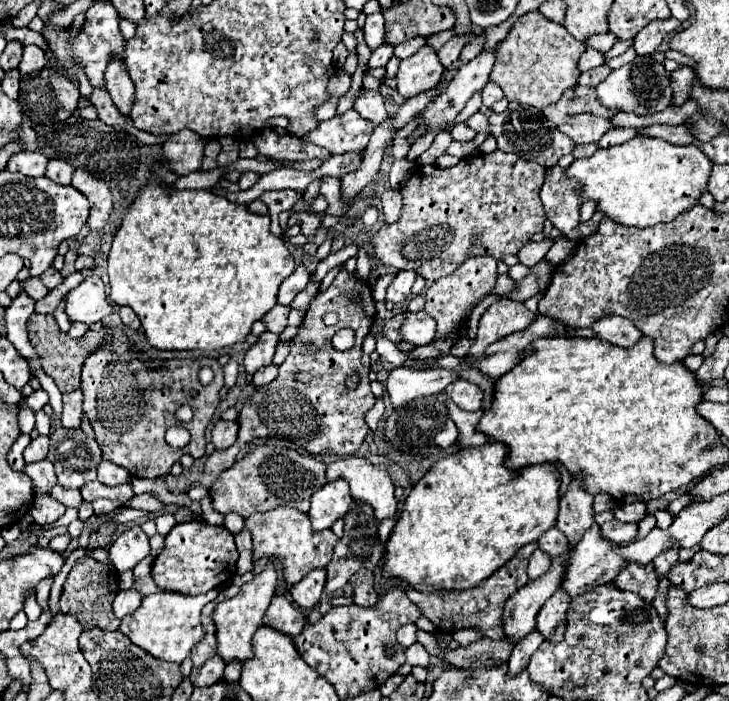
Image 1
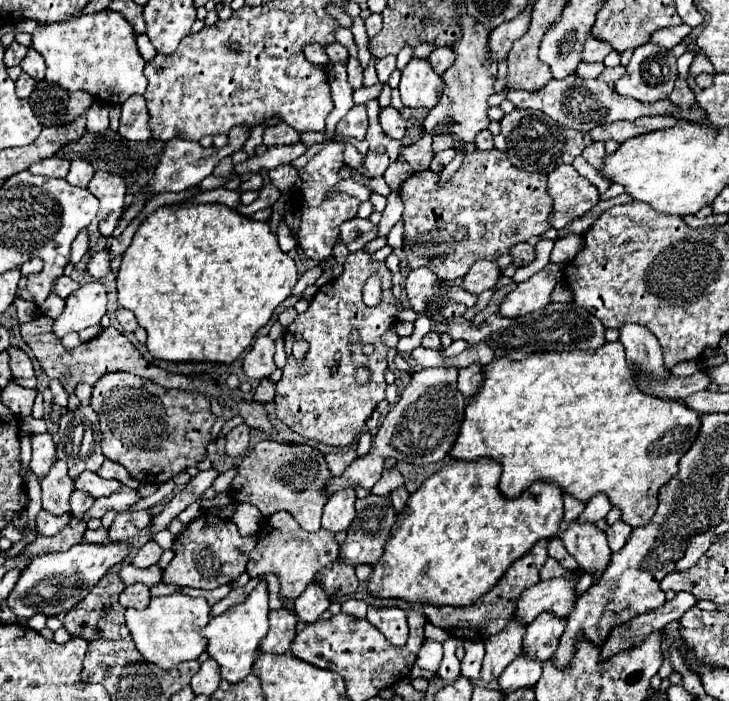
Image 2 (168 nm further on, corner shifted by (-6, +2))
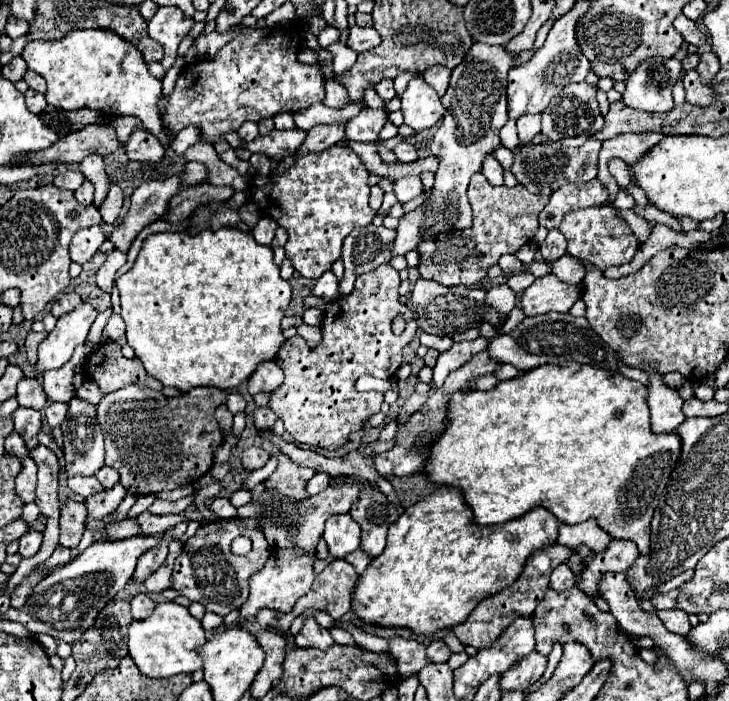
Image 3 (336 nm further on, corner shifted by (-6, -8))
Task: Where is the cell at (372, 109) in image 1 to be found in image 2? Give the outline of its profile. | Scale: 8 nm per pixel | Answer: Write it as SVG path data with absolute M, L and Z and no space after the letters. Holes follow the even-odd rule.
M388 106L388 108L384 108L382 112L380 112L380 126L382 126L382 130L384 130L384 134L388 136L388 138L394 138L394 140L402 140L404 138L404 134L406 134L406 120L402 118L402 114L396 110L396 108L392 108L392 106Z

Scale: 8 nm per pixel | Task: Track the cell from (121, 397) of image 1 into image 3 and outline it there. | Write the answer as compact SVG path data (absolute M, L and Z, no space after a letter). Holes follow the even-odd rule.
M140 384L124 386L116 392L106 394L98 408L98 424L106 442L106 466L118 470L120 484L136 494L156 494L162 490L174 490L186 484L194 484L204 476L214 462L214 448L222 444L222 430L214 418L216 406L224 404L226 392L220 388L192 388L186 394L168 398L162 392L154 392Z

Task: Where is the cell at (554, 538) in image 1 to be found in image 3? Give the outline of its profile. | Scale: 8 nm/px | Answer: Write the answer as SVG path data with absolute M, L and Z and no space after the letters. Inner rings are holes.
M558 564L552 574L550 574L550 586L554 590L564 590L564 588L572 588L576 584L576 576L572 574L572 570L568 568L568 564Z

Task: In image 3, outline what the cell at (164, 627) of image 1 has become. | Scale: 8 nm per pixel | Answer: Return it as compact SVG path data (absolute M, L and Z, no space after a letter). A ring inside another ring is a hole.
M162 602L156 606L154 614L144 620L132 620L128 626L128 650L136 666L144 676L150 678L170 678L182 672L194 672L202 668L202 658L198 646L206 642L204 628L198 618L194 618L186 606L176 602Z

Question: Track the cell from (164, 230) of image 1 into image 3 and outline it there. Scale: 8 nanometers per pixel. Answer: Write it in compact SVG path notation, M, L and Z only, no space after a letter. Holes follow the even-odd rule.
M222 226L218 230L206 228L206 230L200 230L198 234L190 234L188 230L150 234L142 242L142 248L138 252L134 266L116 280L116 288L120 292L120 306L122 306L120 316L126 322L128 344L134 348L136 356L142 360L142 364L144 364L144 368L150 376L160 380L164 386L176 386L180 392L188 392L190 388L196 388L196 386L236 388L240 382L250 378L250 374L256 370L256 366L260 362L274 360L282 342L284 342L284 336L282 336L282 330L280 330L280 320L284 318L284 310L288 308L288 304L292 300L292 286L290 286L288 280L284 280L280 276L280 268L274 264L272 248L258 244L252 234L240 232L238 228L232 228L232 226Z

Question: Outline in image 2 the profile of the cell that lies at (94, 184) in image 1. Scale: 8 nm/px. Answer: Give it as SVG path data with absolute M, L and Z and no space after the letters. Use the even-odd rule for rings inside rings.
M96 172L88 190L100 200L100 210L98 210L100 234L110 236L124 210L126 184L118 174Z

